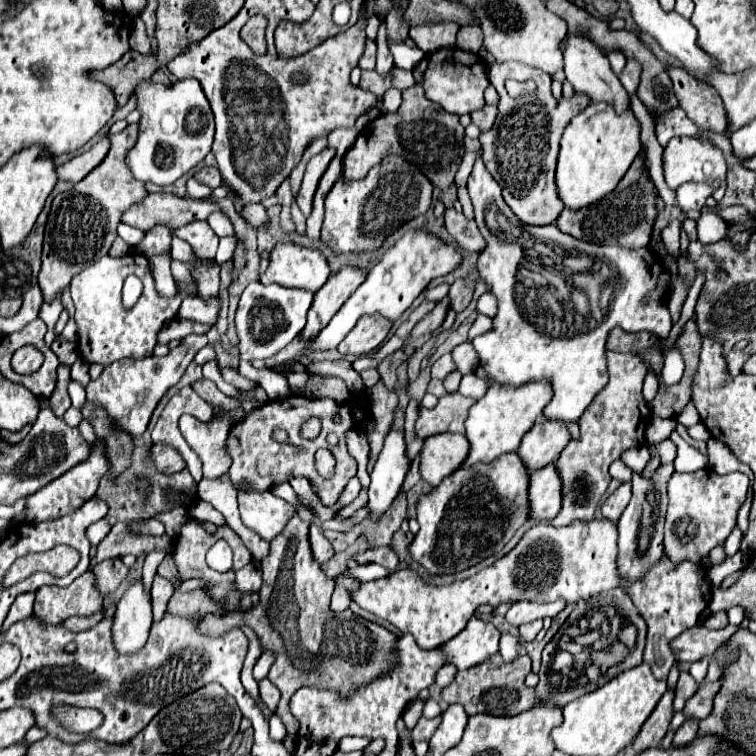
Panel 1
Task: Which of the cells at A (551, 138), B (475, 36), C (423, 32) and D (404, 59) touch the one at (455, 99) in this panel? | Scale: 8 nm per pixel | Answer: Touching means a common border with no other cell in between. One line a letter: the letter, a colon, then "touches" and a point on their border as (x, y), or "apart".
A: touches (488, 71)
B: touches (466, 50)
C: touches (440, 48)
D: touches (419, 62)

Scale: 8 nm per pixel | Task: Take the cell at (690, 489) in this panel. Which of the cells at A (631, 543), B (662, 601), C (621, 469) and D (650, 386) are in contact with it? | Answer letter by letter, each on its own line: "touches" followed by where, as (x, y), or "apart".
A: touches (665, 512)
B: touches (682, 561)
C: apart
D: apart

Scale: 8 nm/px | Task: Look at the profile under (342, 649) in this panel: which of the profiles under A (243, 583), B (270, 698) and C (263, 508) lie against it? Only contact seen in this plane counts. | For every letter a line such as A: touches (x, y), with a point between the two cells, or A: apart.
A: touches (261, 576)
B: touches (278, 690)
C: touches (283, 528)

